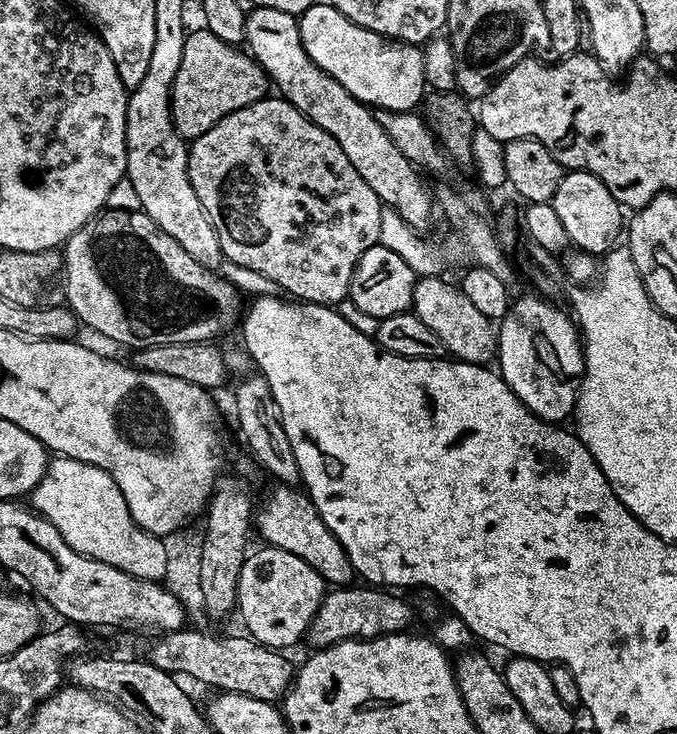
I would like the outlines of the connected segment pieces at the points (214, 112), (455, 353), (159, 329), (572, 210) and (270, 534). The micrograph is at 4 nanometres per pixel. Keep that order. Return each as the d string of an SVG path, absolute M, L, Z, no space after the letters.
M206 30L199 31L188 33L186 50L182 50L182 62L172 87L172 121L176 133L188 142L206 134L226 114L265 99L270 92L268 75L247 51L222 42L222 38L214 38Z
M440 276L419 277L414 286L411 311L425 326L430 326L434 334L438 334L449 357L465 360L468 364L487 365L488 359L491 356L493 359L498 352L497 329L493 321L488 320L482 310L477 310L466 294L462 294L459 286L444 279Z
M111 208L84 223L62 248L66 304L83 327L85 324L98 335L116 344L125 344L128 350L166 342L212 342L217 339L215 336L230 331L235 324L237 327L242 316L242 294L229 280L194 262L194 258L190 258L190 254L186 254L186 250L182 250L182 246L178 246L178 242L144 211Z
M579 170L565 171L562 182L558 182L558 190L554 190L551 204L566 230L569 241L579 251L586 252L593 258L603 257L605 252L612 251L617 243L616 235L619 232L621 235L626 216L623 216L625 213L622 211L622 205L598 177Z
M282 483L275 485L276 489L264 500L264 505L257 507L254 512L254 528L260 531L260 536L265 545L282 550L290 550L290 554L298 554L302 562L310 562L314 570L329 585L348 586L353 583L354 573L352 563L342 550L342 542L334 538L334 534L322 522L314 502L308 497L308 493L296 486Z

